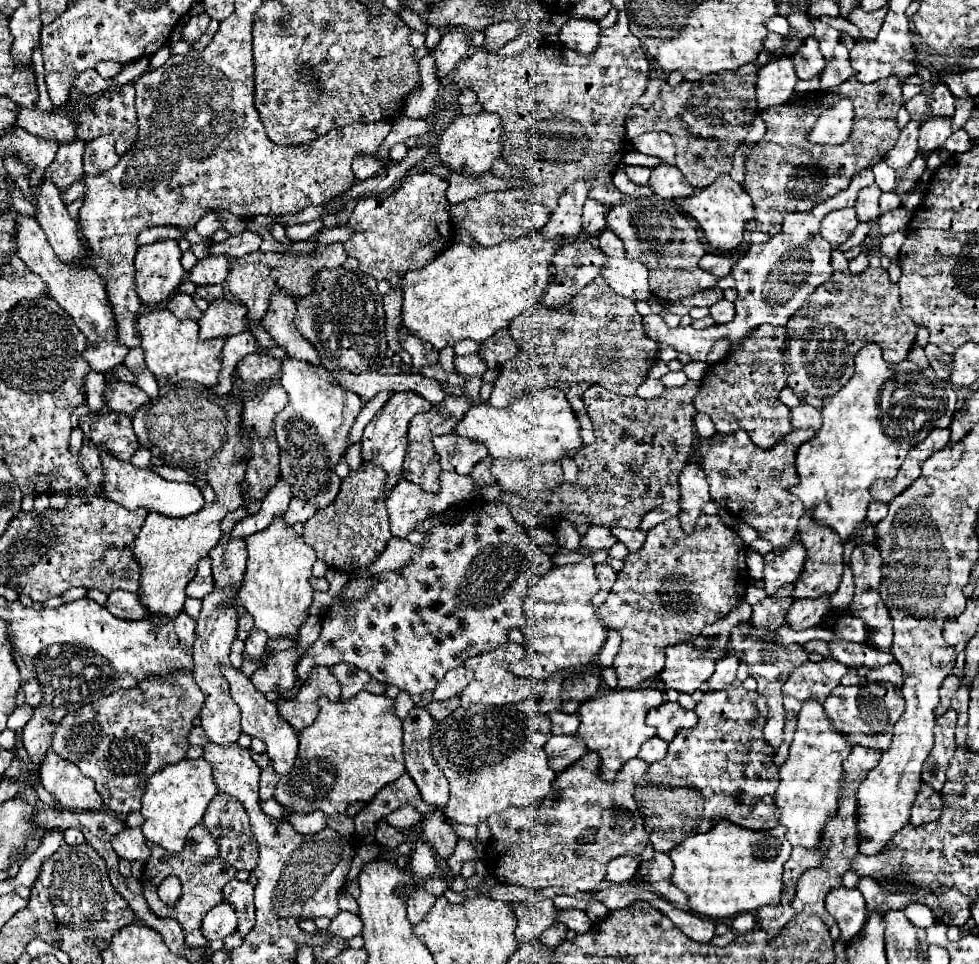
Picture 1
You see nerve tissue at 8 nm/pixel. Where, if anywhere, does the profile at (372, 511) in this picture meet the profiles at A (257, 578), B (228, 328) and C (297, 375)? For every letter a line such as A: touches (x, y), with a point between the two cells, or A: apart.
A: touches (309, 546)
B: apart
C: touches (334, 499)

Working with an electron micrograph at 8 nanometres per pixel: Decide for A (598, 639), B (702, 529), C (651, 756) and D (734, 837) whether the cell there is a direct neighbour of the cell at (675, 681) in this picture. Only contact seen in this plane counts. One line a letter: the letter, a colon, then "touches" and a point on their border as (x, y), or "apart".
A: apart
B: touches (672, 645)
C: apart
D: apart

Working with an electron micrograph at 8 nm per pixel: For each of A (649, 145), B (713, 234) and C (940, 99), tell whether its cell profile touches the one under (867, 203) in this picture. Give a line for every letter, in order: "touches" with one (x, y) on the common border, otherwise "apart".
A: apart
B: apart
C: apart

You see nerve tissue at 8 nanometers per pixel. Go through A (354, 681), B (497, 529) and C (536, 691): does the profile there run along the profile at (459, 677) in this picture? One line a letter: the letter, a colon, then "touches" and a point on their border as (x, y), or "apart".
A: apart
B: touches (445, 673)
C: touches (470, 681)

